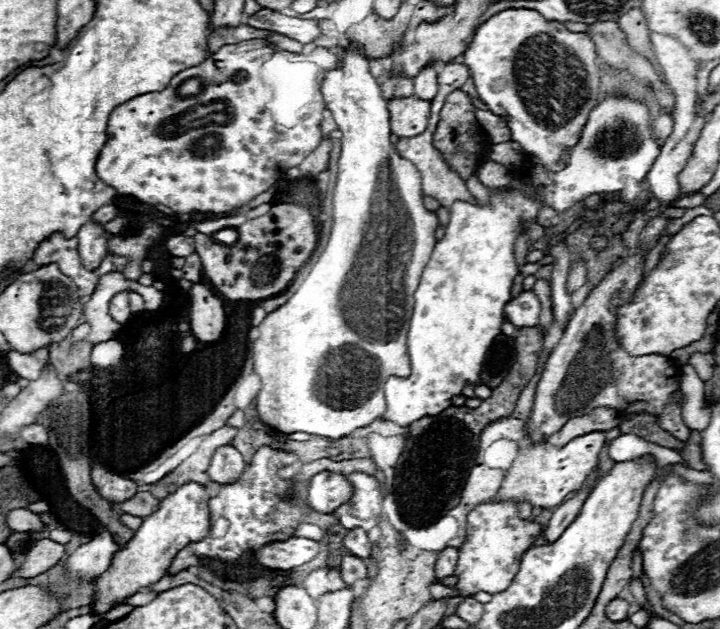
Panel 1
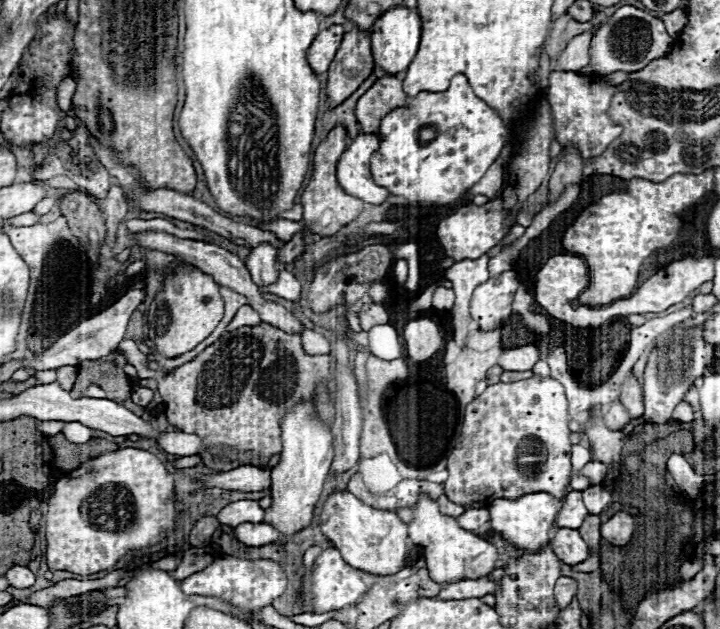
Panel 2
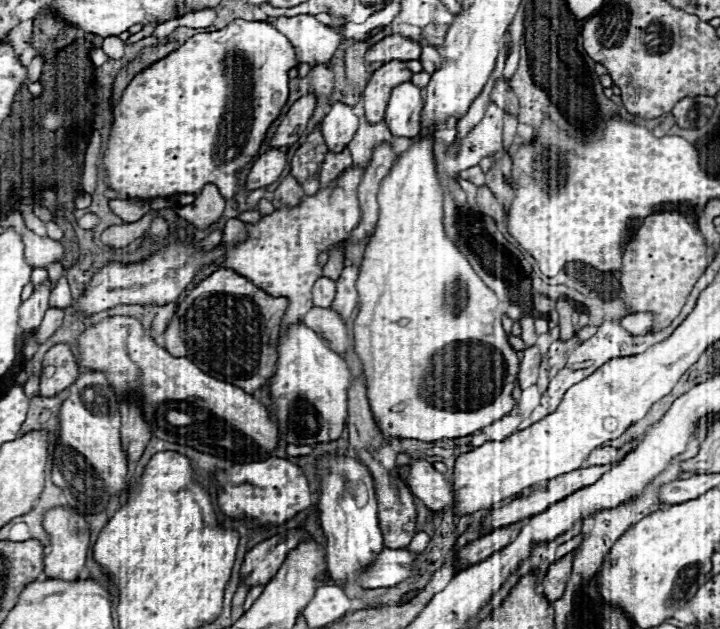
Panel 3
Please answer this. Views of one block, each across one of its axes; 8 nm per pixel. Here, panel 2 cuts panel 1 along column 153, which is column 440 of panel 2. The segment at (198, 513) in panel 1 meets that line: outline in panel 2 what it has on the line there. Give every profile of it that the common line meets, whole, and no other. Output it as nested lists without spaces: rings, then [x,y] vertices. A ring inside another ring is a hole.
[[[426,494],[420,496],[420,502],[416,502],[414,510],[414,520],[408,524],[408,536],[416,546],[424,548],[424,558],[426,558],[426,566],[430,572],[430,578],[438,584],[452,584],[452,582],[460,582],[460,580],[476,580],[482,576],[490,576],[494,566],[496,566],[496,558],[498,552],[494,548],[494,544],[490,544],[488,540],[462,530],[456,522],[456,518],[444,516],[438,510],[438,504],[434,500],[430,500]]]

